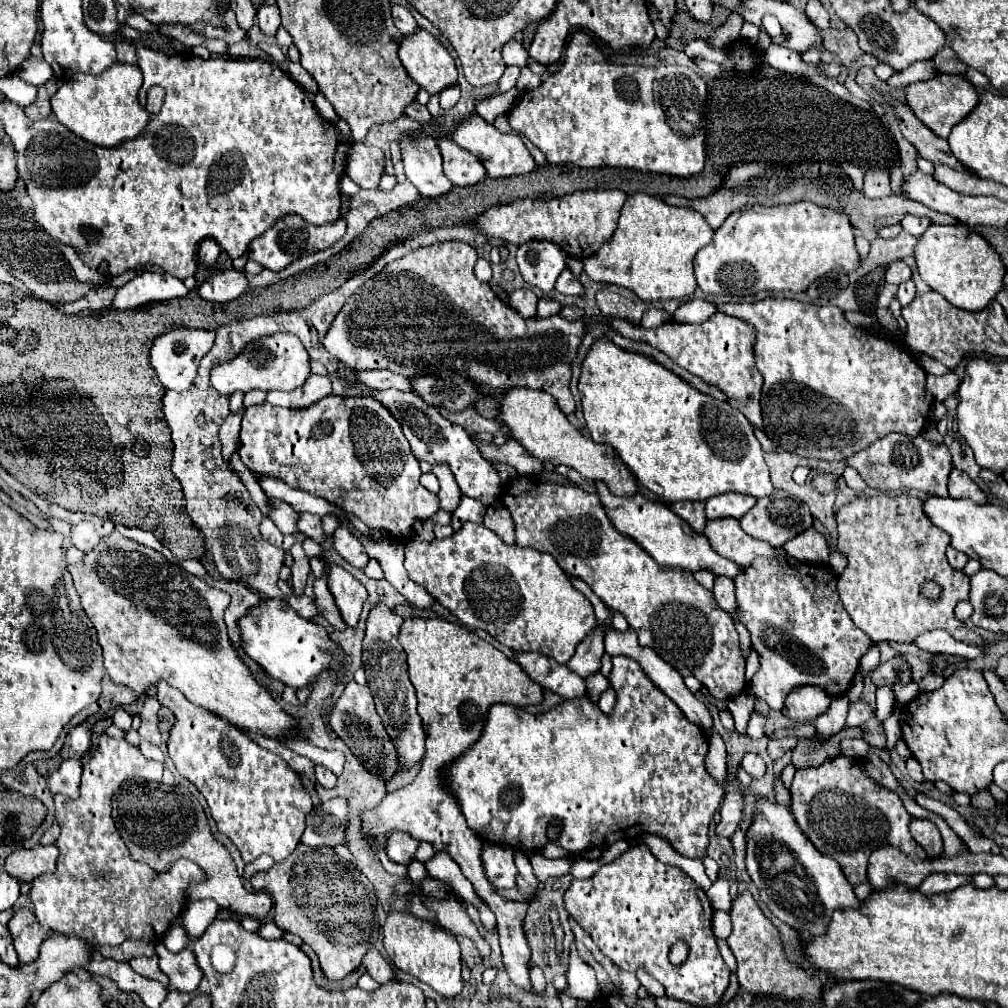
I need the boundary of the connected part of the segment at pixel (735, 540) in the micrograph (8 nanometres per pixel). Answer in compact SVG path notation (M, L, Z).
M718 518L706 522L704 536L710 540L712 550L720 556L736 562L738 566L748 566L756 556L774 558L776 552L770 544L764 544L748 536L736 518Z

